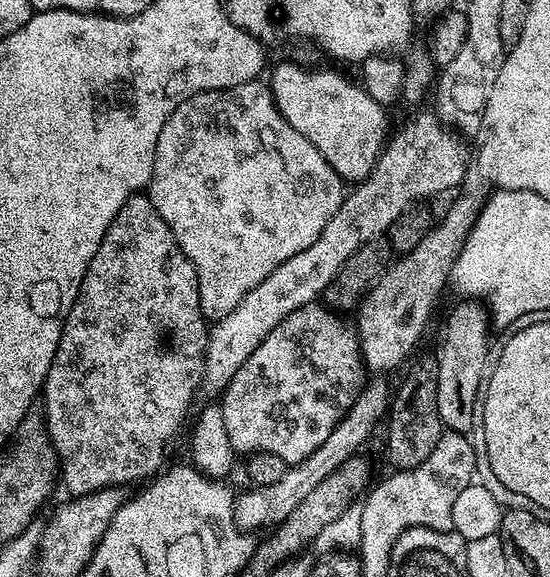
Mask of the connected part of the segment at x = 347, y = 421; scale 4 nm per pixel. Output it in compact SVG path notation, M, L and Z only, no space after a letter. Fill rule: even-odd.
M371 381L362 393L358 393L331 434L308 456L306 461L288 465L278 483L261 488L251 486L247 488L247 491L236 495L233 503L233 523L244 532L256 532L255 530L259 528L269 527L270 529L284 525L307 494L311 493L327 476L338 471L370 436L370 431L380 420L382 423L384 416L388 413L390 394L391 390L385 383Z

